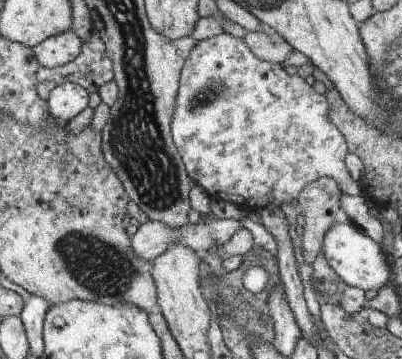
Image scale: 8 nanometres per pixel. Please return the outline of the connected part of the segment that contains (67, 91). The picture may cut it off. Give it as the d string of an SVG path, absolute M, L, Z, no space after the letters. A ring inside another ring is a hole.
M66 82L56 85L47 102L53 118L66 124L87 108L89 92L80 83Z

